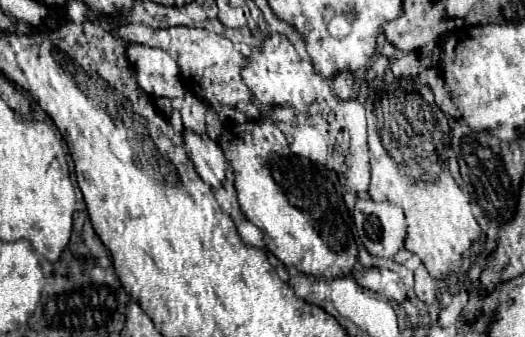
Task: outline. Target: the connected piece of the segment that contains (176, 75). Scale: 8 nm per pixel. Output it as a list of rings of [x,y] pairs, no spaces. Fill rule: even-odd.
[[[132,43],[126,53],[144,93],[154,97],[178,97],[182,93],[180,69],[166,51]]]

